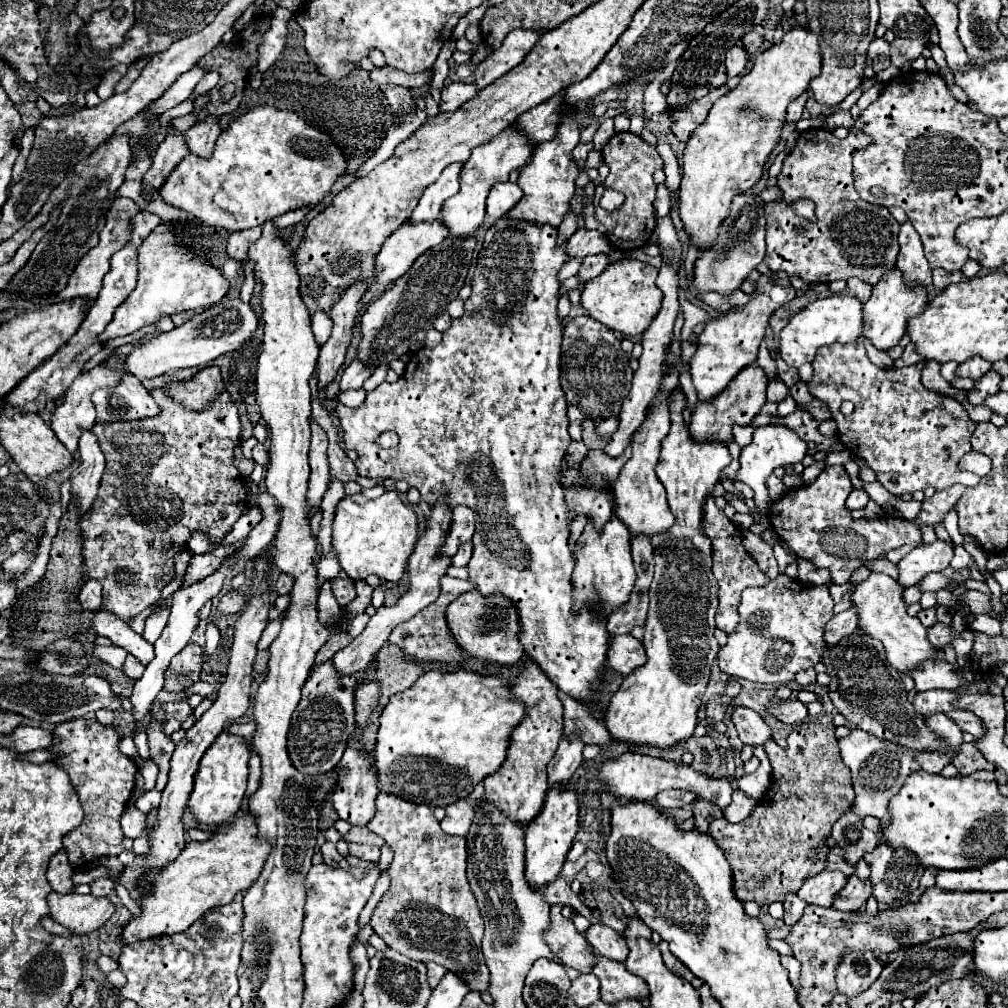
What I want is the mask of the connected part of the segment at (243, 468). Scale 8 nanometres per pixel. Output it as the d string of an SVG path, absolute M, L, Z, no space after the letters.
M240 446L236 448L236 462L234 462L234 466L240 470L242 476L250 476L250 472L254 470L254 462L250 462L250 460L246 460L246 458L242 456Z

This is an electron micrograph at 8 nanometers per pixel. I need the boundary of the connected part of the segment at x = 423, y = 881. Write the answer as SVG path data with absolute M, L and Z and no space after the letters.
M380 792L376 796L376 814L366 824L374 834L382 836L384 842L394 850L394 860L388 868L390 872L390 890L384 894L380 904L374 910L370 920L372 930L396 952L418 960L434 960L442 964L446 970L458 974L470 990L484 992L488 990L488 968L484 964L480 940L484 934L484 920L478 912L474 894L470 892L466 880L466 838L450 836L442 832L440 822L434 818L432 810L422 804L410 804L400 796Z

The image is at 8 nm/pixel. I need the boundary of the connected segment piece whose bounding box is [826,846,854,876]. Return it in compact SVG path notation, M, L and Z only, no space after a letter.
M832 848L830 850L830 856L828 856L828 862L826 862L826 870L840 870L844 872L846 876L852 876L854 874L854 866L846 862L844 854L842 854L842 848Z

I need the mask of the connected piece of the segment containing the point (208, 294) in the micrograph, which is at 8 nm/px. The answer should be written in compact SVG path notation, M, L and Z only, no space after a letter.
M161 223L138 248L138 284L116 308L106 330L98 334L98 342L106 344L112 338L132 334L144 326L156 324L162 316L172 316L174 312L210 308L226 298L228 292L230 282L222 276L222 272L206 256L188 248L173 223Z

